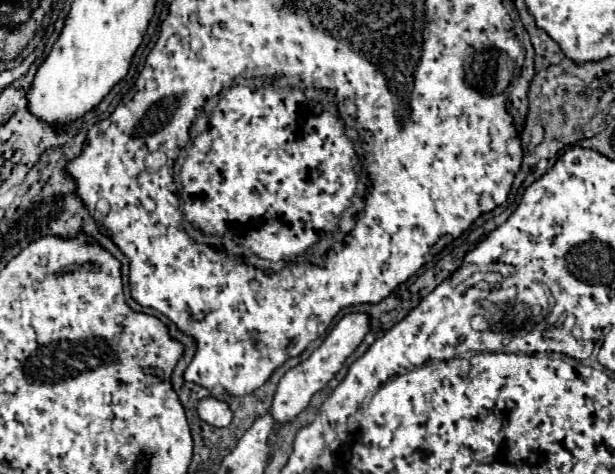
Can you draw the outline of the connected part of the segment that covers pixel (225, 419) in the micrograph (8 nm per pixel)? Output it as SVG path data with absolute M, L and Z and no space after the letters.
M206 397L198 403L198 411L200 411L200 417L204 417L204 421L212 427L224 427L224 425L230 425L232 421L232 411L226 403L220 403L218 399L214 397Z

